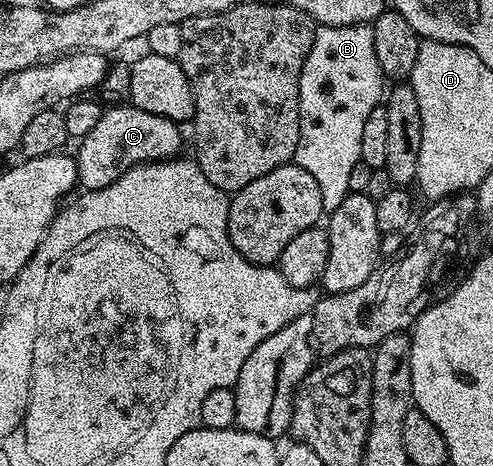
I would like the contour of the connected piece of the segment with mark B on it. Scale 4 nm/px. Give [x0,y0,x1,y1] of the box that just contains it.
[295,24,387,213]

